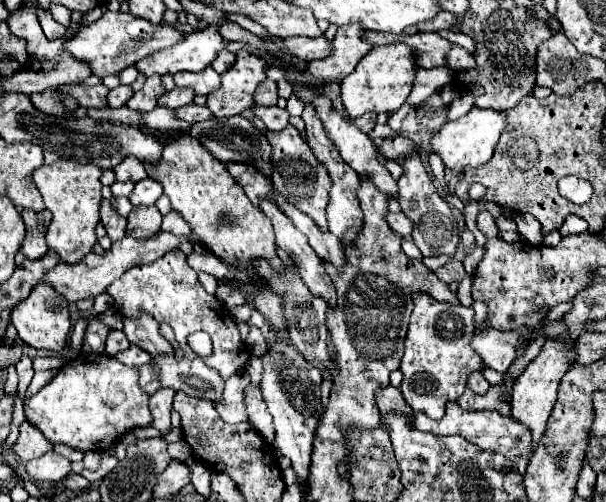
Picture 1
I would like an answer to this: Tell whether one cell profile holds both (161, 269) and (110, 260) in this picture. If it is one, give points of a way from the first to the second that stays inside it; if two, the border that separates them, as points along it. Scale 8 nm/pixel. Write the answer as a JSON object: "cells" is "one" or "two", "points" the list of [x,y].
{"cells":"two","points":[[106,291],[114,282],[118,282],[131,267],[154,263],[166,252],[178,249]]}

